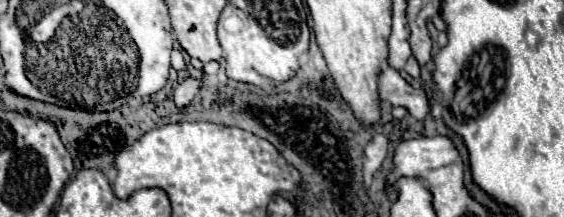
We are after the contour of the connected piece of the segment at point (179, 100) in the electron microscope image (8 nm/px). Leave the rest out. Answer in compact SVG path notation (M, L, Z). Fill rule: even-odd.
M187 79L187 81L183 81L183 83L179 83L177 87L175 87L175 91L173 91L173 101L175 101L175 105L181 109L181 107L187 107L191 101L193 101L193 97L195 97L195 93L199 91L199 81L195 81L195 79Z

